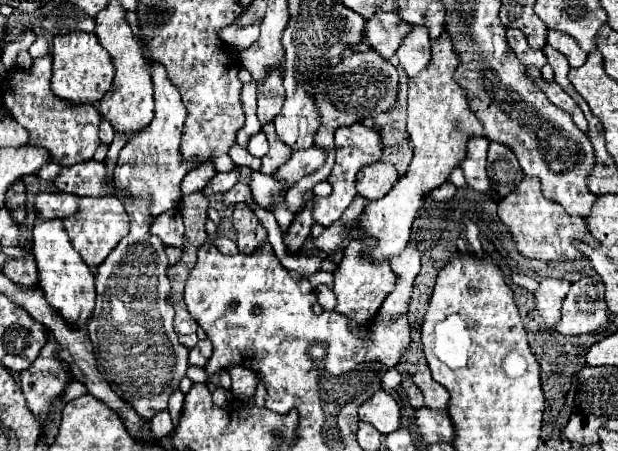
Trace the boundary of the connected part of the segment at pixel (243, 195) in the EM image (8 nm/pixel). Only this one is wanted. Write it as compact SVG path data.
M239 166L239 182L225 194L223 202L229 206L229 204L237 204L237 202L255 202L255 196L249 188L249 178L251 178L251 172L247 166Z

